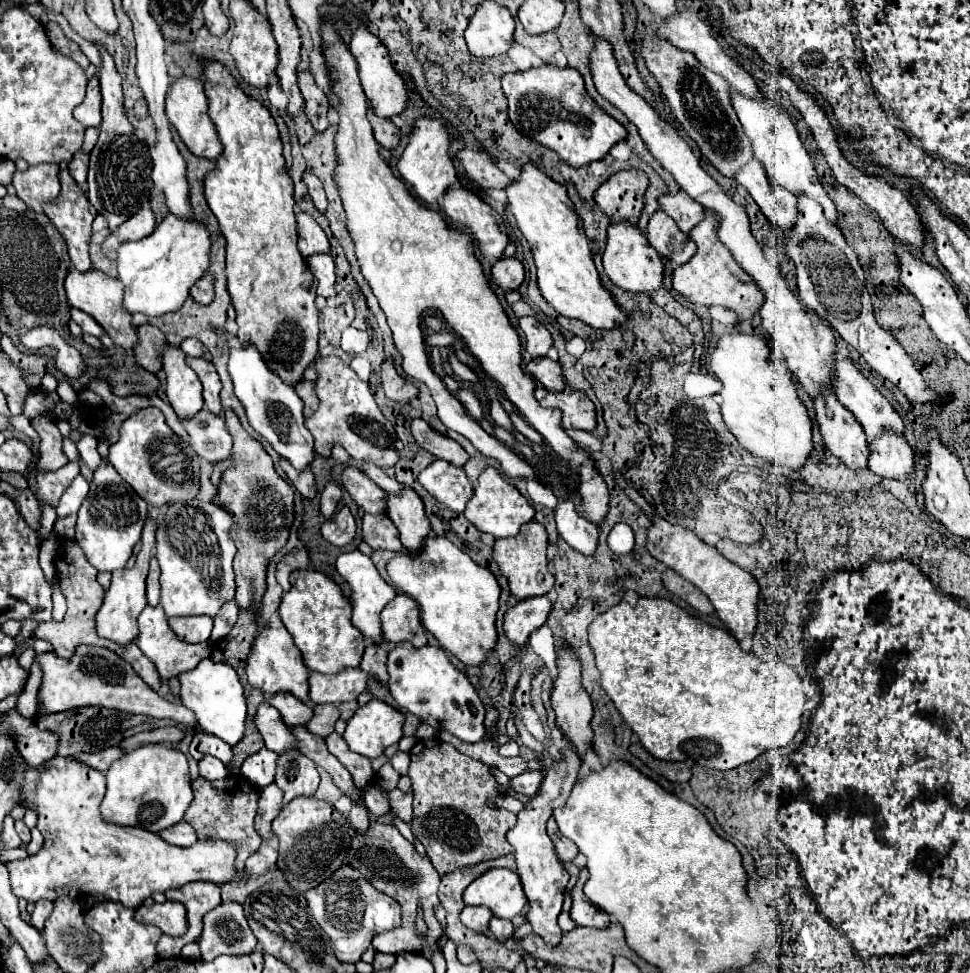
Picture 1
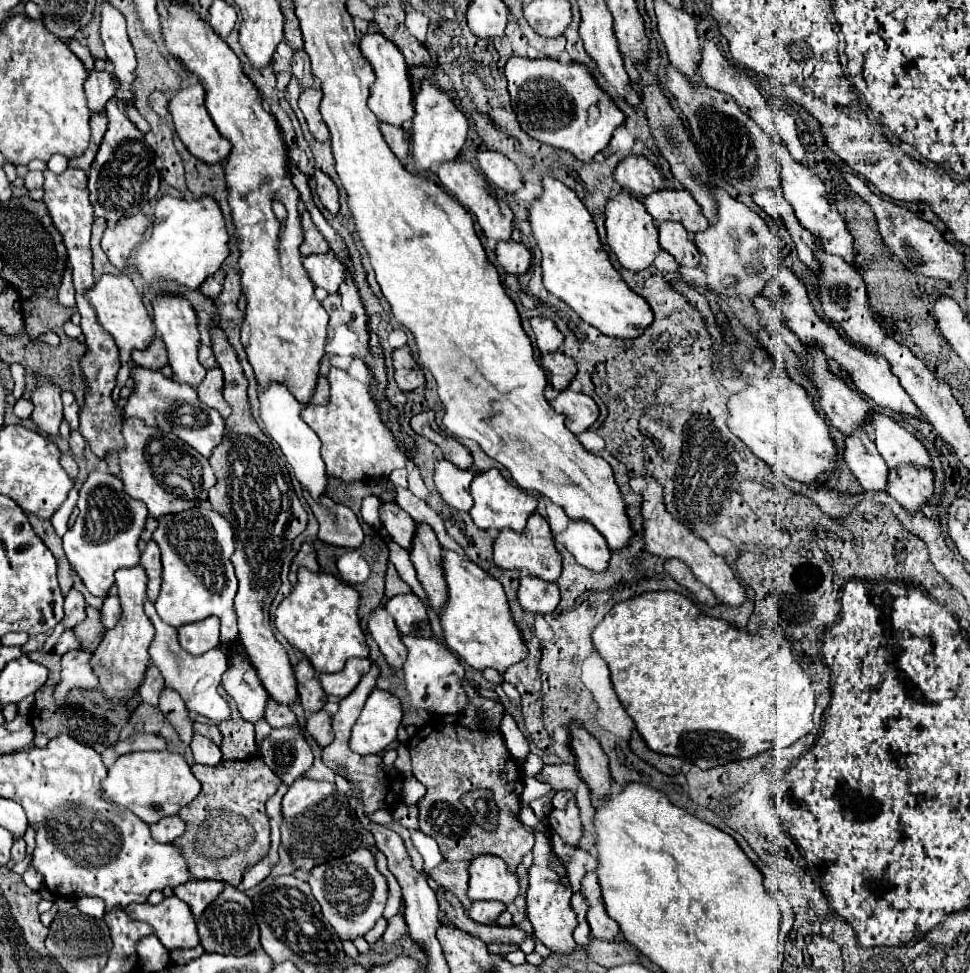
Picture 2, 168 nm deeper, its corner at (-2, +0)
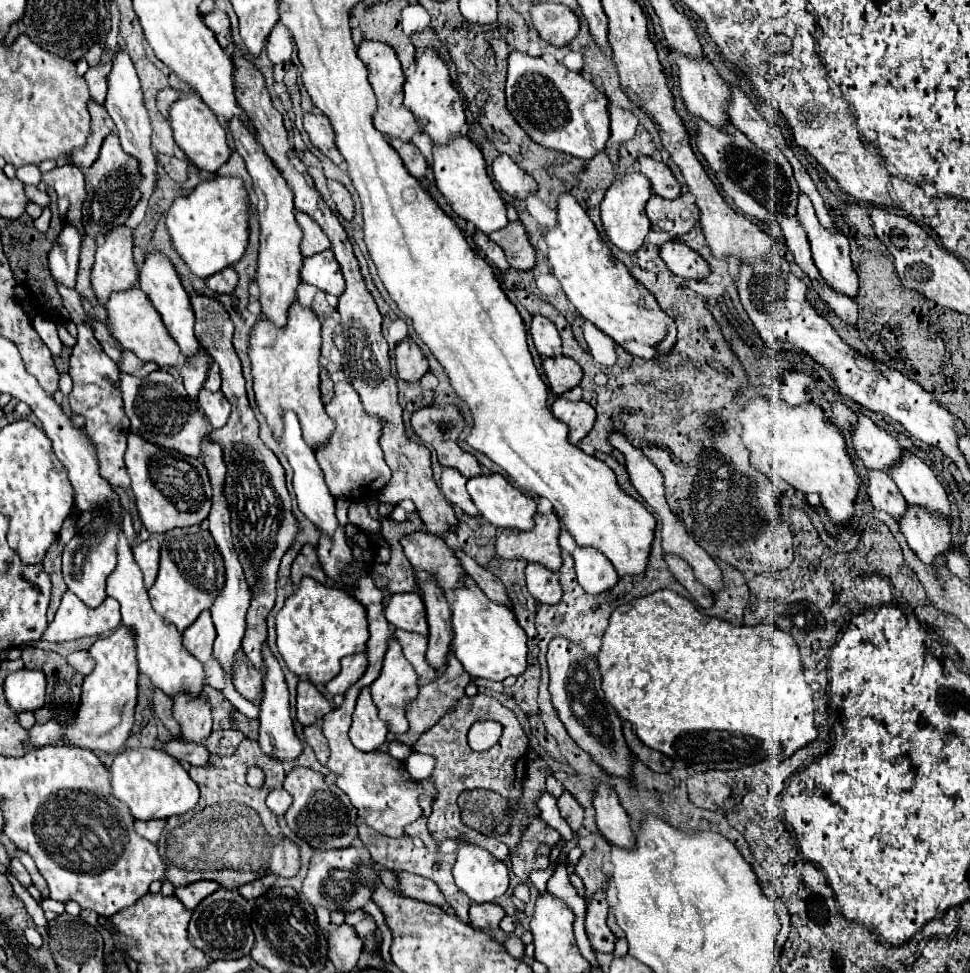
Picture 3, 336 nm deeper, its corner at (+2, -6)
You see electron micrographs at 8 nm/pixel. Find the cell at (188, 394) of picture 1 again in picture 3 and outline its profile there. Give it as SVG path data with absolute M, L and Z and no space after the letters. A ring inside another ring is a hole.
M162 252L146 254L144 262L138 268L138 282L140 282L140 290L144 290L148 294L154 308L160 312L162 322L166 324L172 338L178 342L182 354L186 358L194 356L198 352L198 346L200 346L196 336L194 336L194 312L192 312L192 306L190 306L190 300L188 300L188 292L184 290L184 286L180 282L180 276L174 270L172 262Z

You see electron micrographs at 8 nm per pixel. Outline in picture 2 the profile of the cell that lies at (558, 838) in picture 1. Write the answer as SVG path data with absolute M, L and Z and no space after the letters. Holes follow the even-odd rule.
M574 800L568 802L566 810L552 810L548 816L552 832L556 832L568 846L578 846L582 838L582 824L578 816L578 806Z

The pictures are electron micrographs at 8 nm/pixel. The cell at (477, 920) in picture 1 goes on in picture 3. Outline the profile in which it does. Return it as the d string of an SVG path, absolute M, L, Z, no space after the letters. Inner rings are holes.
M472 904L470 906L470 924L478 930L496 930L504 916L506 912L498 904Z

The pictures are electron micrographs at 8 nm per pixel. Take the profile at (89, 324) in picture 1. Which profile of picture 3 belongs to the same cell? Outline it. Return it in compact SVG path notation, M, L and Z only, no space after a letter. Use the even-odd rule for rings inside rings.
M64 224L54 248L50 250L50 270L56 282L74 288L76 284L76 270L78 270L78 254L80 254L80 232L74 224Z

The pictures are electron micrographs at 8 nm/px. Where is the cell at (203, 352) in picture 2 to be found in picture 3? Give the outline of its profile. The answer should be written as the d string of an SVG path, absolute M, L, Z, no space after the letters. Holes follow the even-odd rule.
M212 362L212 366L210 366L210 374L208 374L208 380L206 380L204 388L208 388L210 392L220 390L220 374L218 374L218 364L216 362Z

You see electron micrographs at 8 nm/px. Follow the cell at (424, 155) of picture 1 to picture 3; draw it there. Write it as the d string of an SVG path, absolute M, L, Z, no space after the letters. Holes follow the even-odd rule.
M426 48L424 52L416 54L414 62L416 62L416 70L404 82L404 94L406 94L404 106L412 110L416 116L426 120L424 132L432 138L432 142L446 142L450 136L458 134L466 124L462 96L452 84L450 70L446 62L438 56L438 52L434 52L432 48Z

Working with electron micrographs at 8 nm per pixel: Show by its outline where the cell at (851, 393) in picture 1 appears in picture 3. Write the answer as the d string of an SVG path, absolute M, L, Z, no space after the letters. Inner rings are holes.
M906 452L902 462L894 466L894 472L890 476L910 506L938 512L950 524L950 502L946 490L918 456Z

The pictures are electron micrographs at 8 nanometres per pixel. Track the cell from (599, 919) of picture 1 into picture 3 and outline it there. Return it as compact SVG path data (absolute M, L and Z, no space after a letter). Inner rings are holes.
M600 890L592 896L590 904L588 904L588 912L586 912L586 934L588 940L594 948L594 952L614 952L614 944L616 944L616 936L612 934L612 930L606 924L606 916L608 916L608 902L606 902L606 892Z

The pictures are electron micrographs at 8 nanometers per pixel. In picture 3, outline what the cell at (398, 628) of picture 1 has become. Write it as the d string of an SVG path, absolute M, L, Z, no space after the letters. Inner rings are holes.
M418 592L410 594L394 594L384 610L386 620L400 630L428 634L428 622L426 622L426 608L424 600Z

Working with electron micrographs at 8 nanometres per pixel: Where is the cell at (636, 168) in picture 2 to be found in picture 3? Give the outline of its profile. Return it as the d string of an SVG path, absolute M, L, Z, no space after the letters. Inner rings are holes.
M642 156L642 158L638 158L638 170L650 178L654 194L658 194L662 198L678 198L680 196L680 184L674 178L672 170L664 162L654 160L650 156Z

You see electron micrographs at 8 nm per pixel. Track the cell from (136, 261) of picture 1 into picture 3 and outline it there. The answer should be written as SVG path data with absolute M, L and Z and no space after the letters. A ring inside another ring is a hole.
M216 176L198 184L188 196L180 196L168 208L166 226L172 234L174 248L184 258L188 268L200 276L208 278L232 264L236 264L248 246L248 218L250 202L248 190L242 178Z

